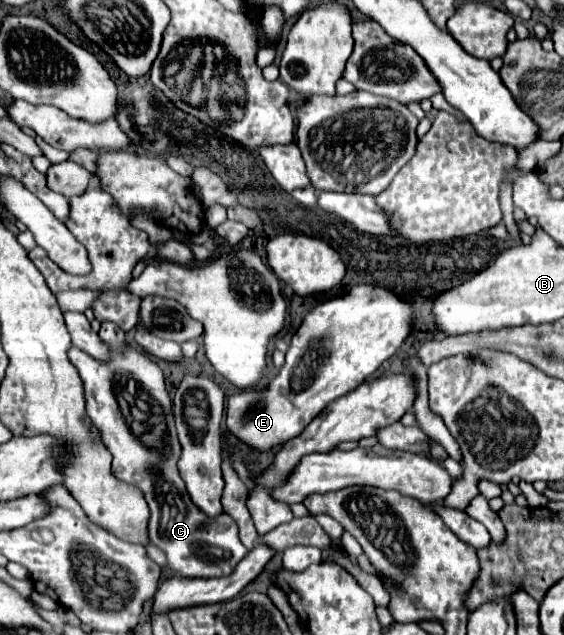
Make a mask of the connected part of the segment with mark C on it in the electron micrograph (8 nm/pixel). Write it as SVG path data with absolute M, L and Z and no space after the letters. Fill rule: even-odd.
M126 345L124 355L118 355L116 351L110 351L110 355L112 355L112 365L102 365L102 363L98 365L98 361L94 361L84 351L76 347L70 349L70 361L78 369L78 375L84 385L86 413L92 419L92 423L98 427L102 443L112 455L112 475L116 479L122 479L122 483L138 487L144 493L144 499L150 507L150 521L148 521L150 543L164 551L168 569L180 577L224 577L232 573L234 567L244 559L248 549L240 543L238 527L230 515L222 513L214 517L214 521L210 521L210 527L206 527L202 525L202 521L206 521L206 515L190 501L190 495L186 493L184 481L178 473L178 457L182 447L176 437L172 401L164 387L164 377L160 367L150 355L130 345ZM148 399L154 399L166 413L166 423L168 423L166 437L170 437L166 451L168 459L144 447L144 443L138 437L134 437L134 433L124 421L122 411L130 411L132 403L146 403ZM222 525L226 525L226 529L218 531L218 527Z

